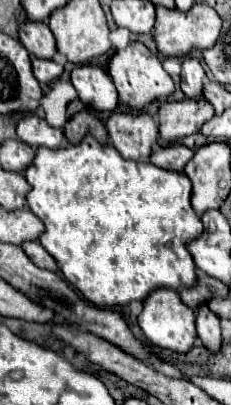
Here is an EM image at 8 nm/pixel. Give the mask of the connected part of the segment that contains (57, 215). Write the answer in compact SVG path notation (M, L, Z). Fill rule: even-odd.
M85 138L85 142L79 142L79 146L69 144L67 148L61 150L49 150L49 148L39 148L35 152L35 160L33 164L25 170L25 178L31 184L31 192L27 194L29 198L29 210L43 220L45 224L45 234L39 238L41 246L57 260L63 276L85 296L85 300L89 300L95 306L101 308L113 308L113 306L125 306L133 300L145 302L147 296L157 290L157 288L171 288L171 290L183 290L183 288L191 288L197 284L197 266L187 250L187 244L193 242L195 238L201 236L203 232L203 222L201 218L191 210L191 182L187 178L187 174L173 174L167 170L161 170L157 166L153 166L151 162L131 162L121 158L121 154L111 146L111 144L99 144L95 138Z

